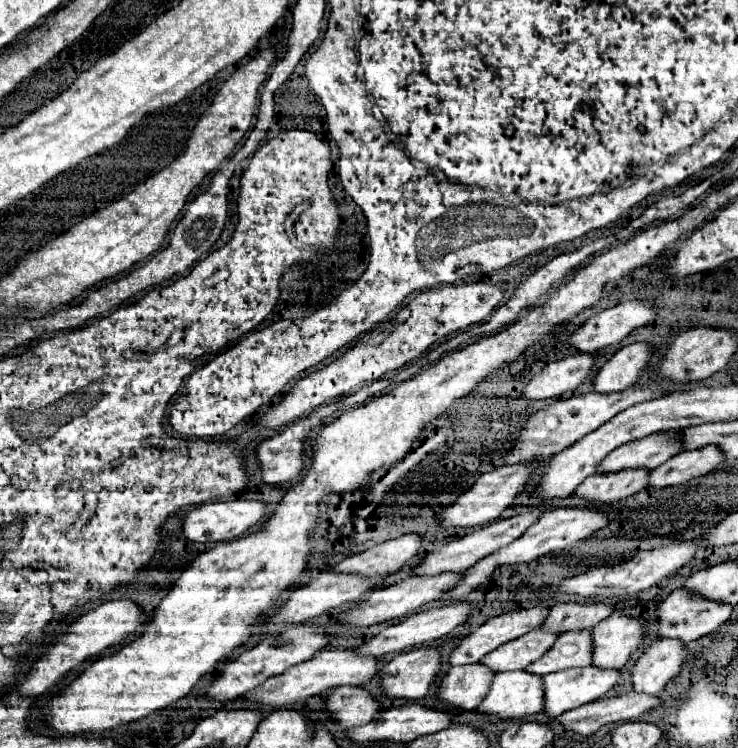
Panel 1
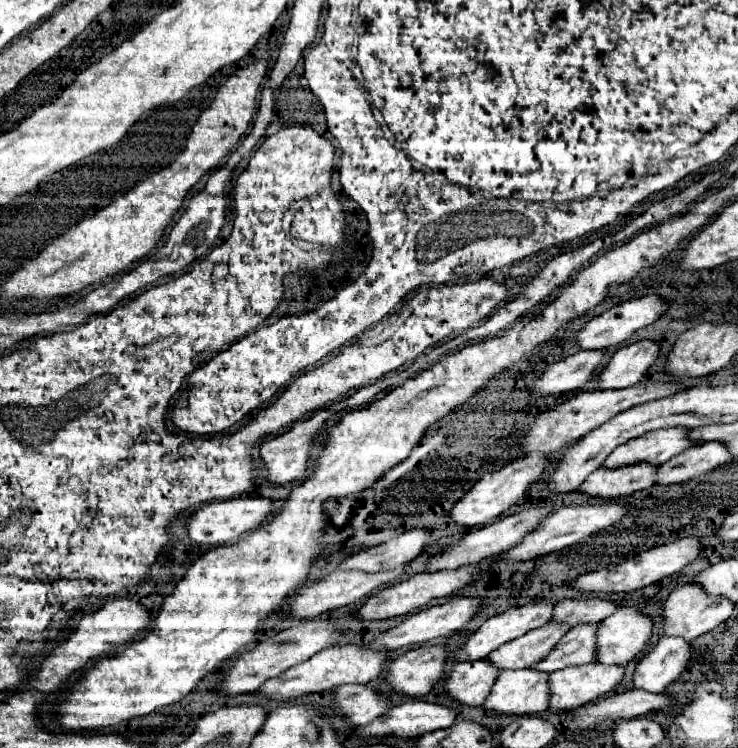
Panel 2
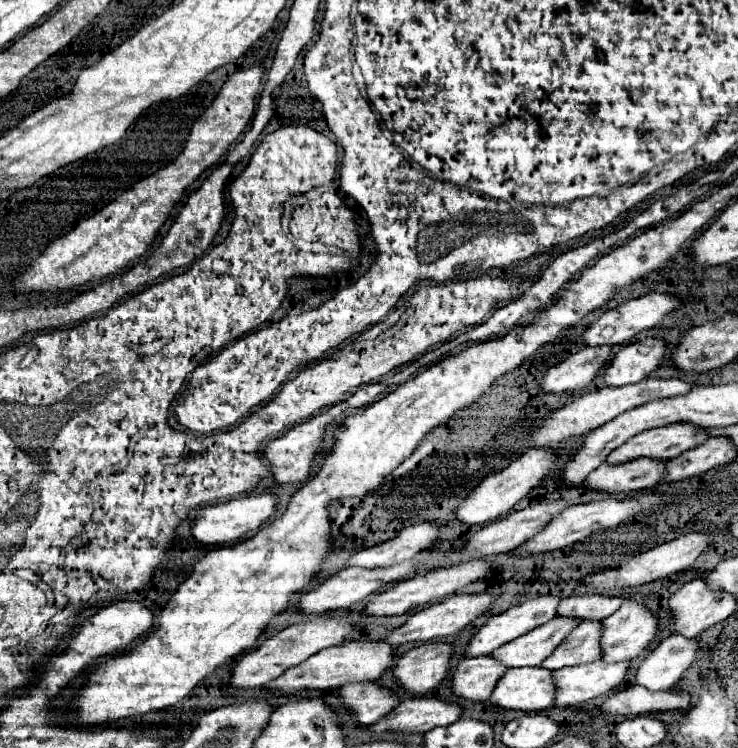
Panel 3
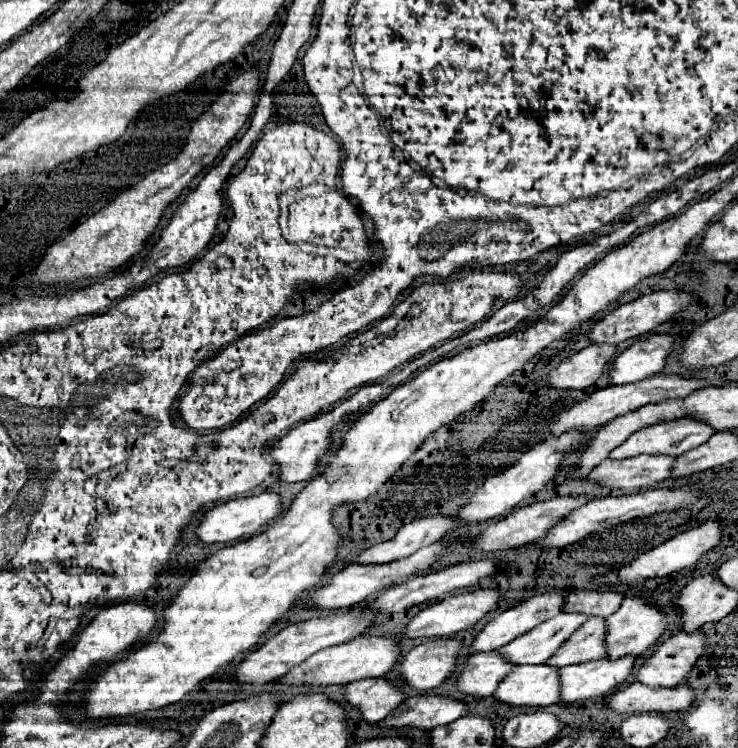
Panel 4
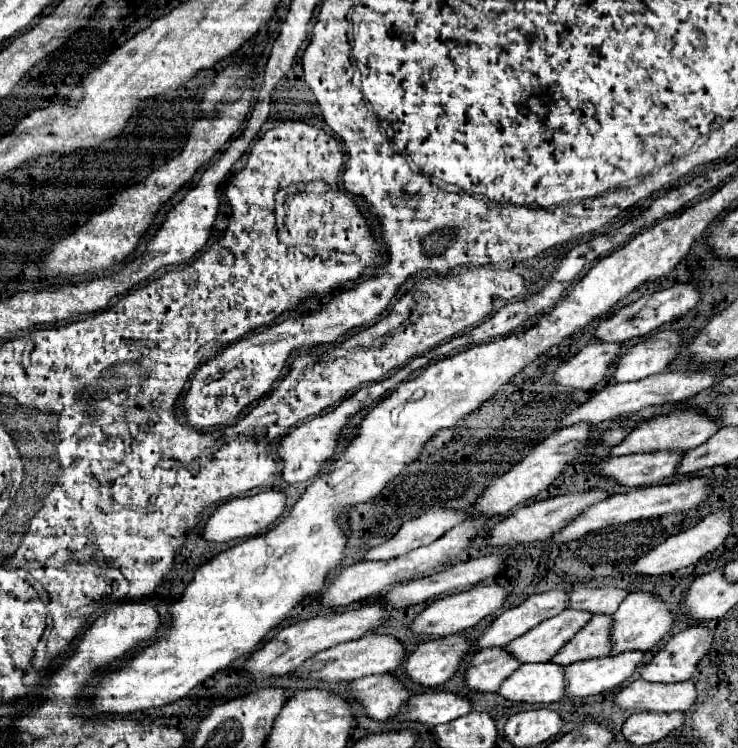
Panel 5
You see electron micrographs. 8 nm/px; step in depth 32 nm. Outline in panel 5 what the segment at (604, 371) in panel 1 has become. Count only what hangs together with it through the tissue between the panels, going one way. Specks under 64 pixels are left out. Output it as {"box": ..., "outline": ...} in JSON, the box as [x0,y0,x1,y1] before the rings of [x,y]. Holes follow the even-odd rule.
{"box":[614,330,682,382],"outline":[[[676,330],[656,332],[624,352],[614,370],[616,382],[636,382],[640,378],[660,374],[676,358],[682,336]]]}

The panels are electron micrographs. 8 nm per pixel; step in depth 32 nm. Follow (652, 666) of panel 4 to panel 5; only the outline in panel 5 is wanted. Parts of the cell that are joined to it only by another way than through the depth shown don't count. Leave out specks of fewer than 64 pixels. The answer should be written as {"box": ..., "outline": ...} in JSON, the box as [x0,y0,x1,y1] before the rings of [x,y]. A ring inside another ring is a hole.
{"box":[640,624,712,684],"outline":[[[704,624],[686,628],[674,634],[658,652],[648,660],[640,678],[646,682],[674,684],[688,680],[696,668],[696,664],[706,656],[712,646],[712,630]]]}

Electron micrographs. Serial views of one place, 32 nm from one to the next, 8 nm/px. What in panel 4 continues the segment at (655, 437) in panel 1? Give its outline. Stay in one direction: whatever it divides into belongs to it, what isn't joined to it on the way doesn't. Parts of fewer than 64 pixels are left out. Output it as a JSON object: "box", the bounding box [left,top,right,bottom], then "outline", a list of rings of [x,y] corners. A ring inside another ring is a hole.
{"box":[610,418,712,460],"outline":[[[692,418],[670,420],[656,426],[648,426],[632,434],[624,444],[610,452],[610,460],[624,460],[640,454],[668,454],[680,456],[712,436],[712,426],[696,422]]]}

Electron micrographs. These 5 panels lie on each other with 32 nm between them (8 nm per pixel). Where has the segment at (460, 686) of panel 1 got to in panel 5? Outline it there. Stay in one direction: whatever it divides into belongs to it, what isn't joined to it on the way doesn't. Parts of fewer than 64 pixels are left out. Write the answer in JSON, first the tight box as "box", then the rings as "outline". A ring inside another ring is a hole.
{"box":[464,648,520,692],"outline":[[[488,648],[476,652],[468,660],[464,686],[470,692],[496,692],[498,686],[520,666],[504,648]]]}

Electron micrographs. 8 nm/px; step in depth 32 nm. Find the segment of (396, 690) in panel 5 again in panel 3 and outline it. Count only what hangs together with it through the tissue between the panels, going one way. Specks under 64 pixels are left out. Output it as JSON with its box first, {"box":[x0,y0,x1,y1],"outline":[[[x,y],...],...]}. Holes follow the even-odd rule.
{"box":[340,682,398,726],"outline":[[[374,682],[346,684],[340,688],[340,698],[344,708],[352,712],[354,720],[362,726],[374,724],[398,704],[398,698],[392,690]]]}

